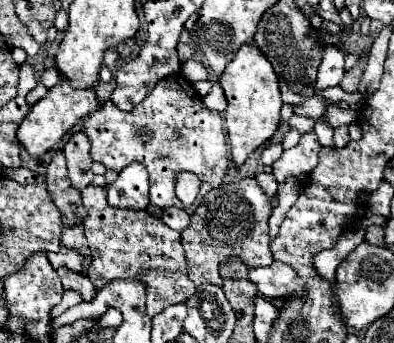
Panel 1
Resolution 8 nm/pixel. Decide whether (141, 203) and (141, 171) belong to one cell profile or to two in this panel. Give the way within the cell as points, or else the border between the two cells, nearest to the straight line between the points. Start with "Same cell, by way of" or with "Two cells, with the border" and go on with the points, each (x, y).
Same cell, by way of (132, 194), (128, 186)

